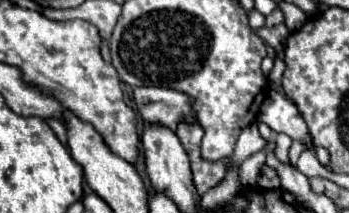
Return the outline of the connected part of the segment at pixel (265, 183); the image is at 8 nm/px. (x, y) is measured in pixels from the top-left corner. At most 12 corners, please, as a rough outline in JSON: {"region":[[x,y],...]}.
{"region":[[263,166],[259,186],[265,190],[279,188],[279,176]]}

